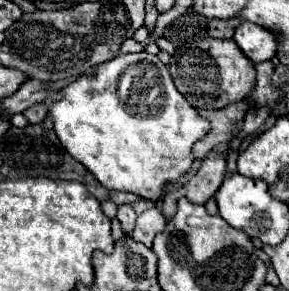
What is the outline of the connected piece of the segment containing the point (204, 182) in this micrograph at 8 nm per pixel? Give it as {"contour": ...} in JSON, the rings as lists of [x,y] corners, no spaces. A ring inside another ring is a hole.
{"contour":[[[209,153],[199,171],[181,189],[173,189],[163,197],[161,209],[165,219],[171,219],[171,215],[175,215],[175,203],[181,197],[191,199],[191,203],[205,205],[221,187],[223,177],[225,177],[225,157]]]}

